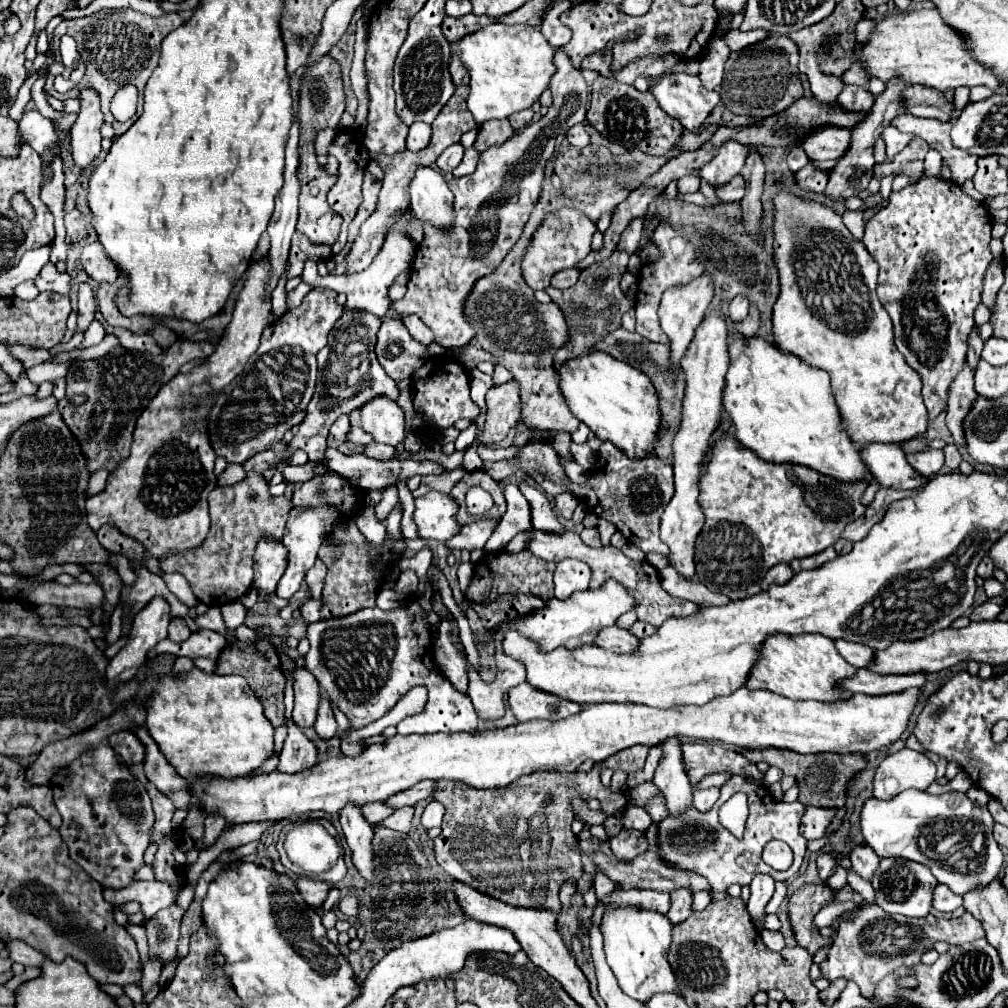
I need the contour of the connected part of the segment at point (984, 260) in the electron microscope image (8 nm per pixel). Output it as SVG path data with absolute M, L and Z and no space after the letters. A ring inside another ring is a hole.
M924 176L916 184L910 184L900 192L892 192L888 206L874 214L864 226L862 242L880 266L878 298L894 322L896 348L922 378L922 396L930 422L946 410L950 382L966 362L968 336L976 324L974 308L980 304L982 294L982 276L992 260L988 248L990 230L992 218L988 216L986 206L966 196L952 180L937 176ZM890 256L894 256L898 264L890 264Z

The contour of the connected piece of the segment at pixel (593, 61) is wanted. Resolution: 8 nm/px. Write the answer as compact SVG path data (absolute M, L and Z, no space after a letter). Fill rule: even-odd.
M600 50L582 60L582 68L590 68L606 76L610 72L610 62L612 62L612 50Z

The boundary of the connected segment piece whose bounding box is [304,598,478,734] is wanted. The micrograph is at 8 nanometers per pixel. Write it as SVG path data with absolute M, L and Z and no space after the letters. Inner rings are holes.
M410 598L404 602L404 606L394 610L380 610L378 606L374 606L362 608L342 618L318 620L308 626L310 652L304 656L304 666L316 676L322 694L328 696L348 718L352 718L352 728L360 728L382 718L408 690L424 684L430 692L430 734L474 732L478 726L478 716L470 696L454 688L452 682L448 682L448 678L440 674L432 658L432 634L438 622L440 616L436 612L426 612L418 602L412 602Z

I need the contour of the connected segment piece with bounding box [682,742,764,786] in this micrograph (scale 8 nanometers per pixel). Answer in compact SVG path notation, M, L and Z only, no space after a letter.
M694 742L694 744L682 744L682 756L692 784L696 784L706 774L728 772L728 774L740 774L748 778L752 784L764 786L764 774L756 768L754 762L744 758L740 752L726 750L716 744Z

